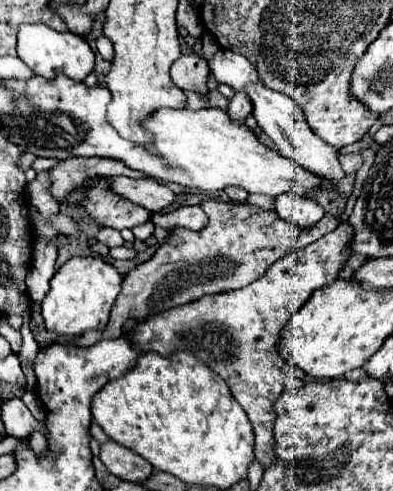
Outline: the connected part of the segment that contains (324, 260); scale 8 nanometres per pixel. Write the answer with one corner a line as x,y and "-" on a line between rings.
348,223
338,225
332,233
324,235
322,239
314,241
310,247
304,247
300,251
294,251
266,271
266,275
254,283
250,283
244,289
238,291
226,291
226,293
216,293
216,295
206,295
198,301
186,303
172,307
168,311
162,311
154,317
148,317
146,321
138,323
130,333
124,333
124,337
140,351
158,351
160,355
168,357
172,351
186,349
198,355
214,373
218,373
230,387
234,399
242,405
246,411
254,435
256,435
256,445
254,453
258,455
256,459
262,463
262,467
268,467
274,463
274,437
272,437
272,427
274,427
274,403
284,391
284,381
286,381
286,361
278,353
278,339
282,335
282,329
290,321
290,317
308,301
314,289
324,287
332,283
338,277
338,271
344,267
346,259
350,253
346,253
346,243
352,239
352,227

